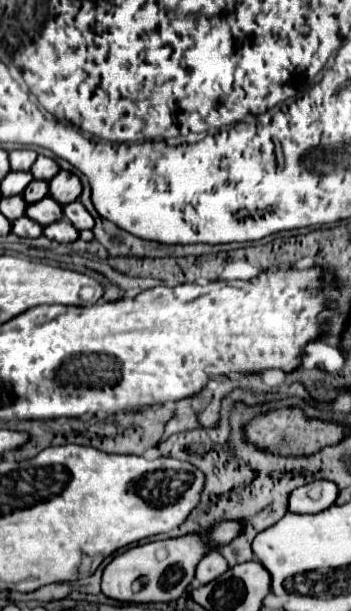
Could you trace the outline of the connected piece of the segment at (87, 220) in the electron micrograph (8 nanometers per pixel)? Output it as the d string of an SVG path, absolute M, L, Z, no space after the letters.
M73 201L73 203L65 205L65 207L63 207L63 213L65 213L65 217L75 225L77 231L93 229L93 217L89 215L89 211L83 207L81 201Z

